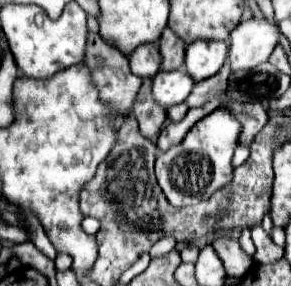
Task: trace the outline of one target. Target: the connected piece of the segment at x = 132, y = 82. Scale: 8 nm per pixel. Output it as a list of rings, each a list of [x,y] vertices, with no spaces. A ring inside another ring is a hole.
[[[89,34],[89,50],[85,52],[85,64],[93,70],[95,86],[99,88],[101,102],[117,106],[119,116],[123,116],[143,84],[143,78],[135,76],[129,68],[129,58],[105,42],[99,34]]]

